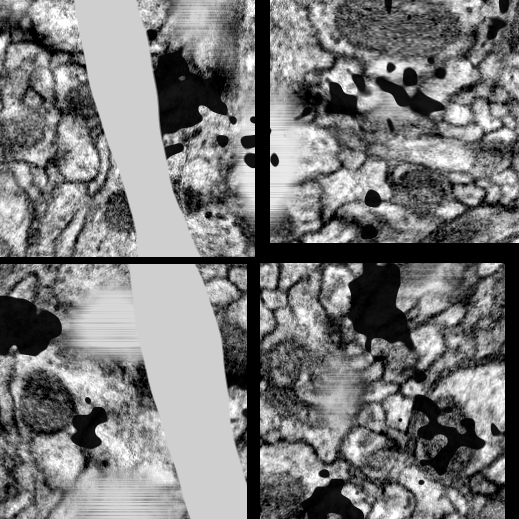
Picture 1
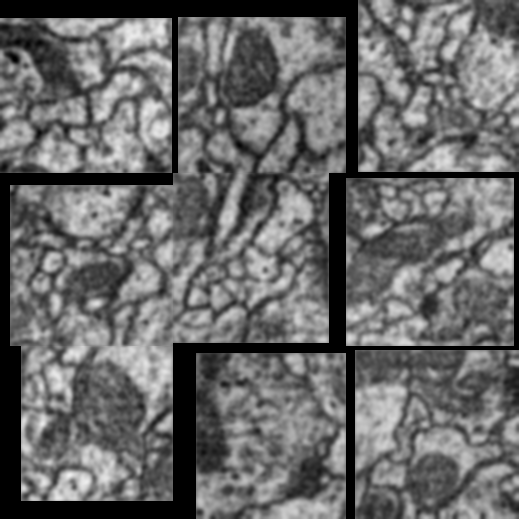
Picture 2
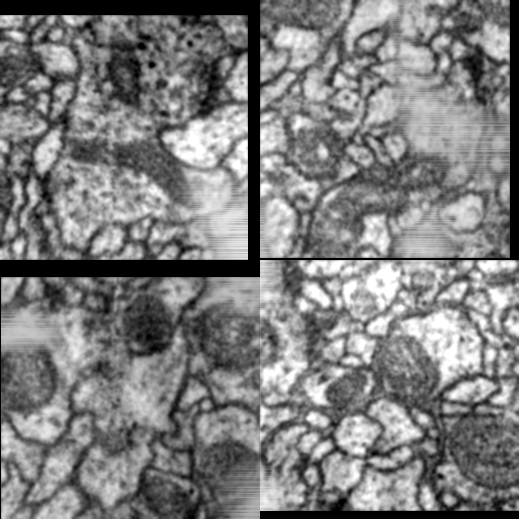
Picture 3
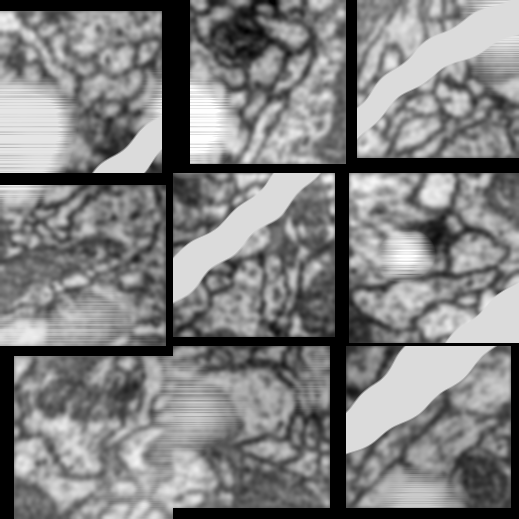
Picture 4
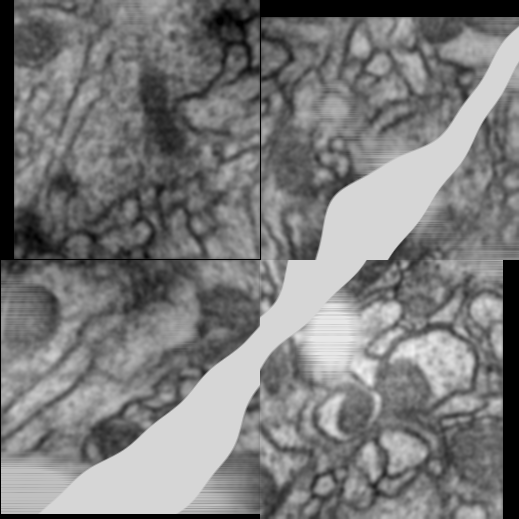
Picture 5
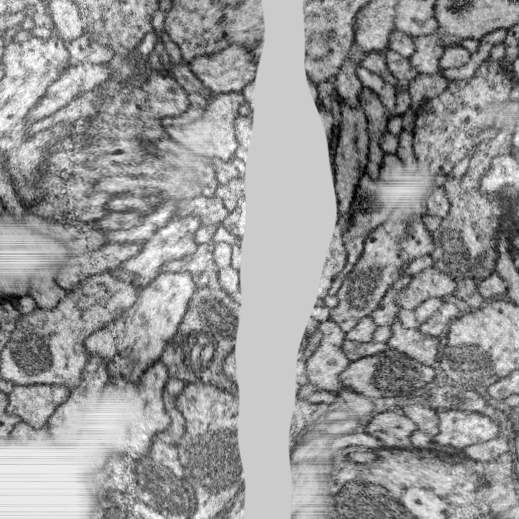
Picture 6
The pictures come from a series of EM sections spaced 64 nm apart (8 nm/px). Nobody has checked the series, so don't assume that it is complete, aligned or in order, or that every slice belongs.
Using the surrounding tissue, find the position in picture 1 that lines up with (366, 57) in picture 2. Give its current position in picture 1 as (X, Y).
(2, 226)

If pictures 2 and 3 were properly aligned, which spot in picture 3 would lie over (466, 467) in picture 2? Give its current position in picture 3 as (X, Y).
(264, 430)

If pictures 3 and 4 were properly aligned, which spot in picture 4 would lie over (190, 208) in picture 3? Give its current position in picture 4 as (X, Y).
(198, 220)

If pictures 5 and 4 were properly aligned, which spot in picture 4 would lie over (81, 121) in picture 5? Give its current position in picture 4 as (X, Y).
(266, 133)

